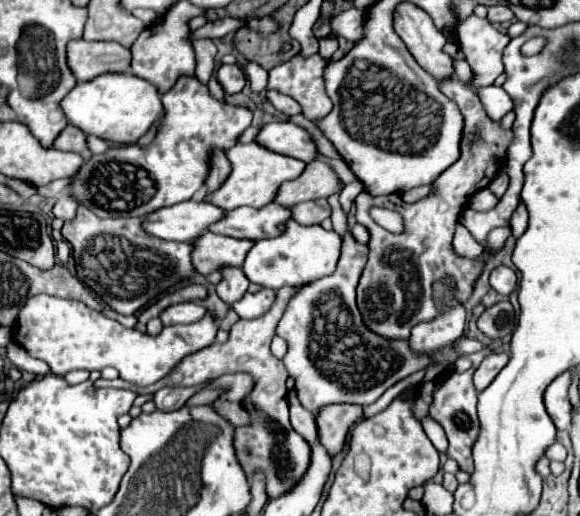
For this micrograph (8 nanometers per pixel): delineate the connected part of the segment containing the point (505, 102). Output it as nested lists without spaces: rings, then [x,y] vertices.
[[[484,87],[478,91],[478,99],[482,101],[486,115],[492,117],[492,121],[502,119],[512,109],[512,101],[502,87]]]

